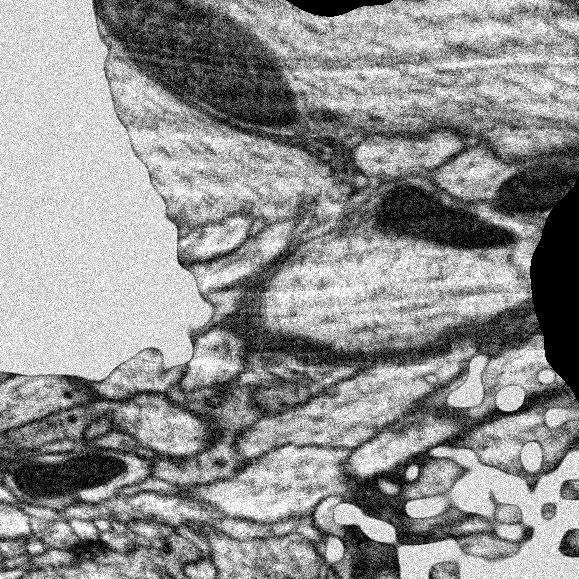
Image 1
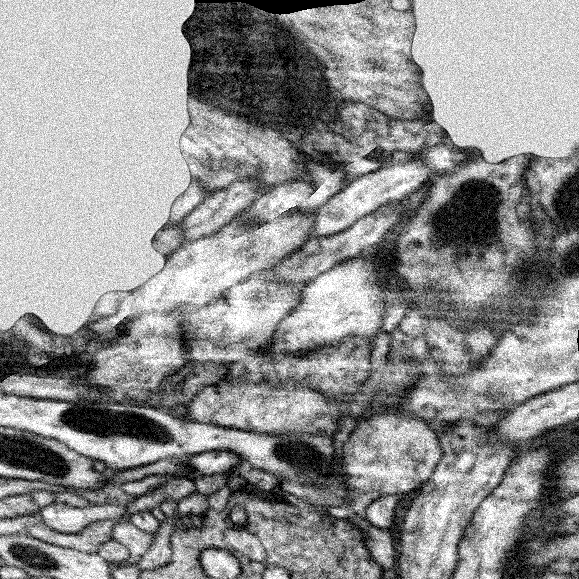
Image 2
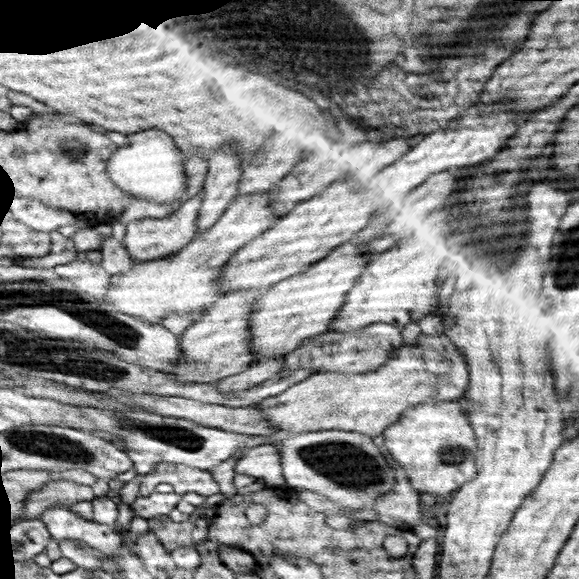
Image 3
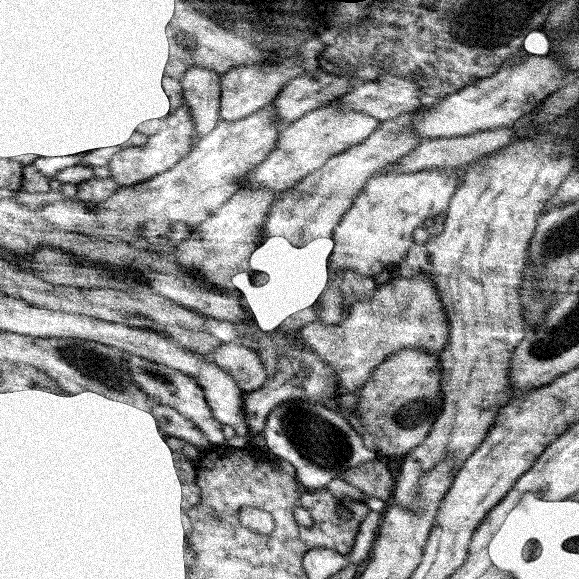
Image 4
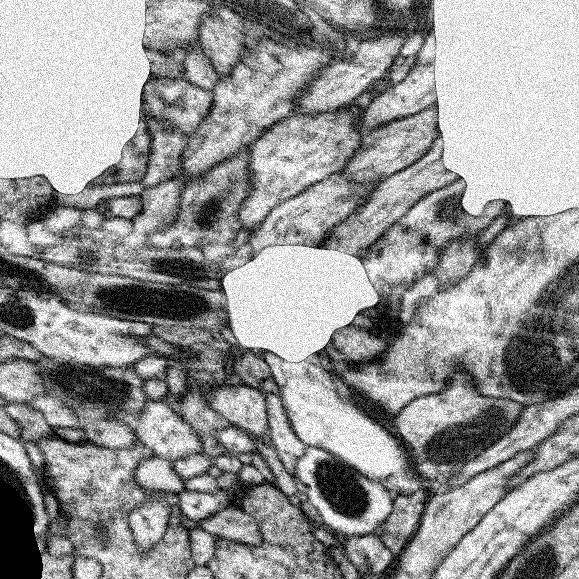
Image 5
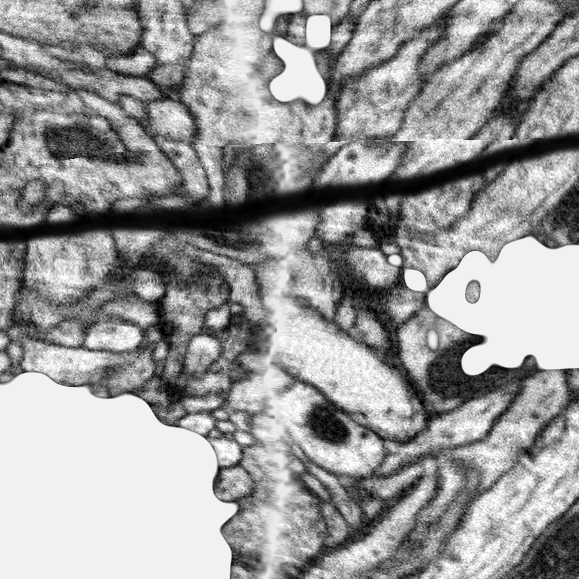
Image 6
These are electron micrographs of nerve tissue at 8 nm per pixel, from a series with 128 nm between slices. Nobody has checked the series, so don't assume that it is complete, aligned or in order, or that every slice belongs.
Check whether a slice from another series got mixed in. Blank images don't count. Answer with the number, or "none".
none

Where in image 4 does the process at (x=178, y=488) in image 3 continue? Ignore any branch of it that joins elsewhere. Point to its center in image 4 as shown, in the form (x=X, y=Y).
(x=88, y=370)

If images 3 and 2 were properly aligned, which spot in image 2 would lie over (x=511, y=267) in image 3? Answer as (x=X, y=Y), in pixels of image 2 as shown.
(x=498, y=279)

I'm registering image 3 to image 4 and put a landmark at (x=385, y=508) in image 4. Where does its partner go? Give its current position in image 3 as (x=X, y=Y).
(x=440, y=541)

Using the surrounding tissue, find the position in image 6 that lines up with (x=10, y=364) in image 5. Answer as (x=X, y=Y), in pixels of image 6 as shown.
(x=40, y=355)

